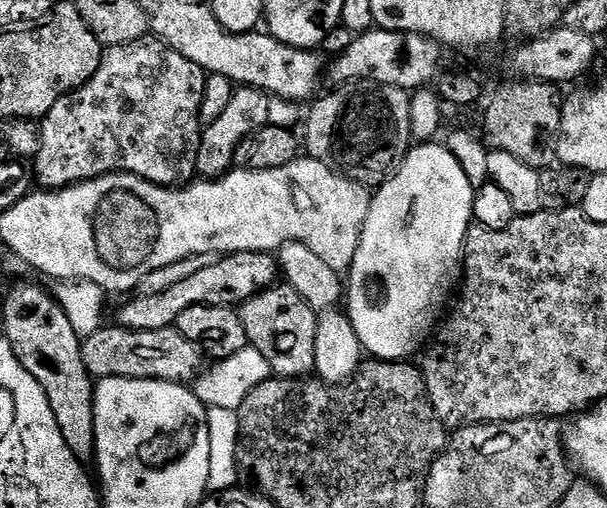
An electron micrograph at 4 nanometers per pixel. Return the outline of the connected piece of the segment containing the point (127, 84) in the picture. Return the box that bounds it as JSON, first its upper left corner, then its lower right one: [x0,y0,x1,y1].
[35,37,207,189]

